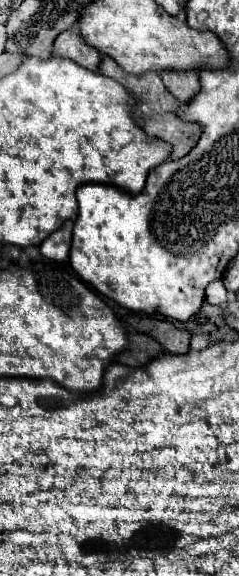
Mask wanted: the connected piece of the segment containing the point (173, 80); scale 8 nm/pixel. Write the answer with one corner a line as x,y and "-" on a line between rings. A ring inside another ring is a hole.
162,71
160,77
166,89
180,101
180,105
186,105
200,89
196,71

